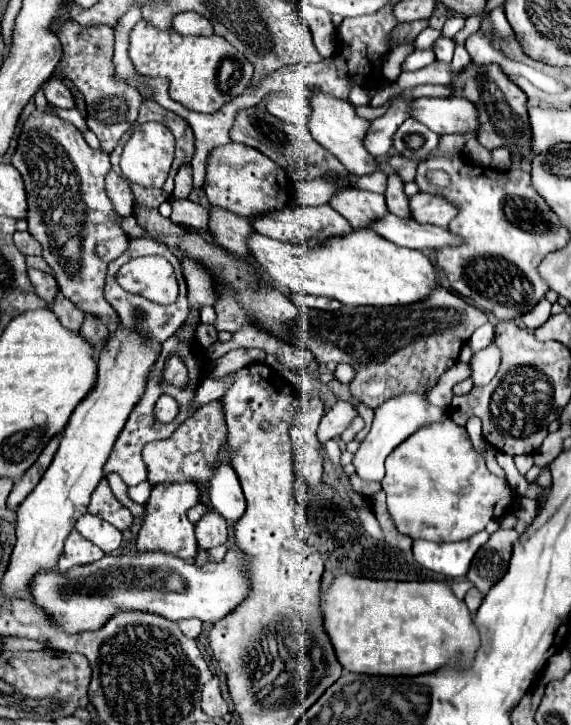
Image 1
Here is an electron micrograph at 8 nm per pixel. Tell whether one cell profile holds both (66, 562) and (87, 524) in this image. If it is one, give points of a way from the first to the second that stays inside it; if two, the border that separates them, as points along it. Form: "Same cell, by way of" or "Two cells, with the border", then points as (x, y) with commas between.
Two cells, with the border (74, 529), (83, 538), (96, 544), (106, 555)

